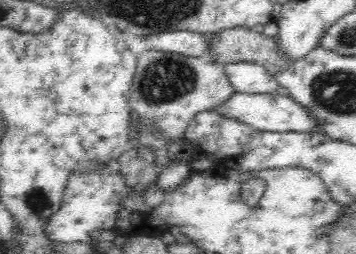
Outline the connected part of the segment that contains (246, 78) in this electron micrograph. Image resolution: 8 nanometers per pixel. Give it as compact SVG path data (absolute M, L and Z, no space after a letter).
M232 63L225 72L235 93L266 94L275 92L278 80L255 63Z

